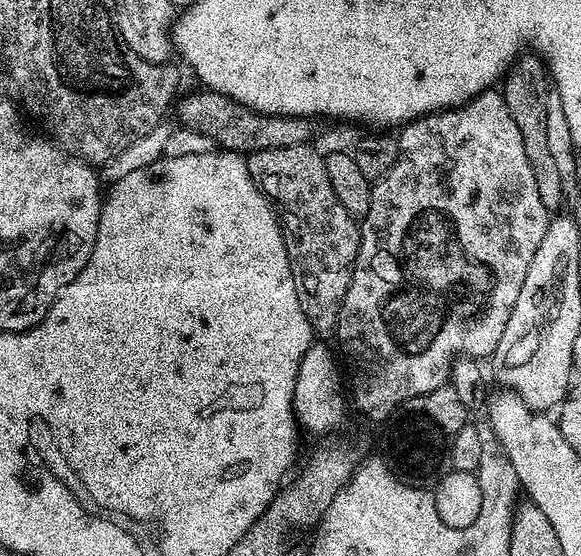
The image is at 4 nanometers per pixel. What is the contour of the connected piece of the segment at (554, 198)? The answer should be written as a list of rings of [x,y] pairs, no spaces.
[[[520,56],[508,68],[501,81],[501,92],[509,107],[509,115],[513,115],[513,123],[517,123],[517,131],[521,131],[525,156],[529,158],[529,167],[533,167],[533,179],[537,182],[537,195],[541,195],[541,203],[545,203],[548,211],[555,211],[565,190],[561,175],[557,175],[553,155],[549,155],[549,142],[545,139],[545,95],[549,88],[549,73],[538,56],[527,56],[531,57]]]

